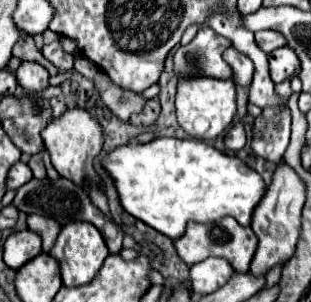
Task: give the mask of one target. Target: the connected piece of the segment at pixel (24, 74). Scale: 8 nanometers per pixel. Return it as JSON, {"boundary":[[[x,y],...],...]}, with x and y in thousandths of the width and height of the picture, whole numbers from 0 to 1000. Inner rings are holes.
{"boundary":[[[71,202],[51,228],[51,262],[90,315],[129,315],[154,288],[154,255],[161,242],[109,202]]]}

